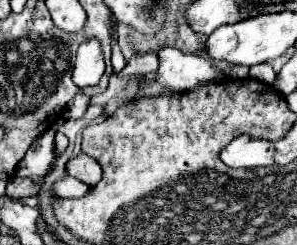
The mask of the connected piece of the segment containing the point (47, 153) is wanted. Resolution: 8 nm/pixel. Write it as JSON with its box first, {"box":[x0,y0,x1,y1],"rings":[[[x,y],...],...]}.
{"box":[17,130,55,180],"rings":[[[53,130],[45,132],[41,138],[37,138],[37,144],[33,144],[29,148],[29,152],[25,154],[25,158],[19,162],[17,176],[23,176],[23,178],[29,176],[33,180],[41,180],[45,174],[49,174],[49,170],[53,168],[53,162],[55,162],[53,138],[55,138]]]}

